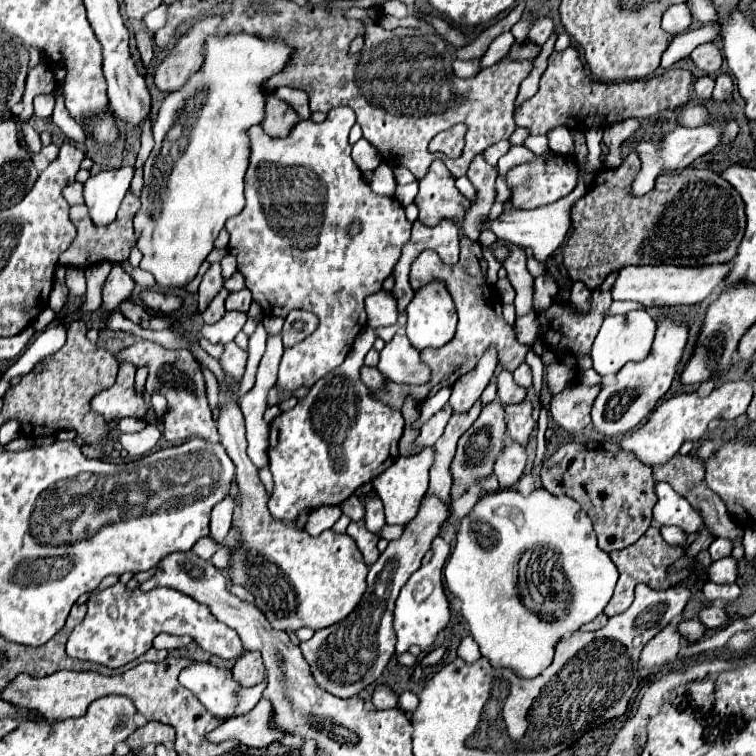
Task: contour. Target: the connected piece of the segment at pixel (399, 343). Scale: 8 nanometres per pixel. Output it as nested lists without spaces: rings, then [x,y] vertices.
[[[394,335],[380,351],[380,373],[392,383],[426,385],[430,381],[430,367],[420,359],[420,351],[410,345],[404,335]]]

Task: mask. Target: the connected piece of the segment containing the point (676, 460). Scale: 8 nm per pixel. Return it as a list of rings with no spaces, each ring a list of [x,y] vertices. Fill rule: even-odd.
[[[676,455],[676,457],[672,457],[668,463],[664,463],[664,465],[654,465],[652,471],[654,471],[654,479],[656,479],[656,481],[666,481],[666,483],[670,483],[670,485],[674,487],[674,491],[680,493],[680,495],[702,515],[704,523],[710,527],[710,531],[712,531],[716,537],[726,537],[726,539],[734,541],[734,545],[742,541],[742,535],[744,535],[742,527],[738,527],[738,525],[734,523],[734,519],[730,517],[730,513],[728,513],[724,501],[722,501],[716,493],[712,493],[712,491],[708,489],[706,481],[704,481],[706,463],[704,463],[702,459],[690,457],[690,455]]]

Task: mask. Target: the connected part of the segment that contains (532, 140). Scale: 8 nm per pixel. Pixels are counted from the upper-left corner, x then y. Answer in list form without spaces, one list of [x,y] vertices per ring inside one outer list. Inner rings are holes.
[[[530,135],[526,141],[524,141],[524,147],[528,147],[534,155],[542,155],[542,153],[546,153],[546,151],[550,151],[548,149],[548,139],[546,139],[546,135]]]

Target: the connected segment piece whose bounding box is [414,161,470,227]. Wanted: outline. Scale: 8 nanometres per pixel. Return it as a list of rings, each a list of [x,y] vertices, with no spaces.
[[[434,161],[430,171],[420,179],[420,191],[414,201],[420,209],[418,221],[434,227],[440,219],[462,219],[462,213],[470,207],[468,199],[456,189],[452,173],[442,161]]]

